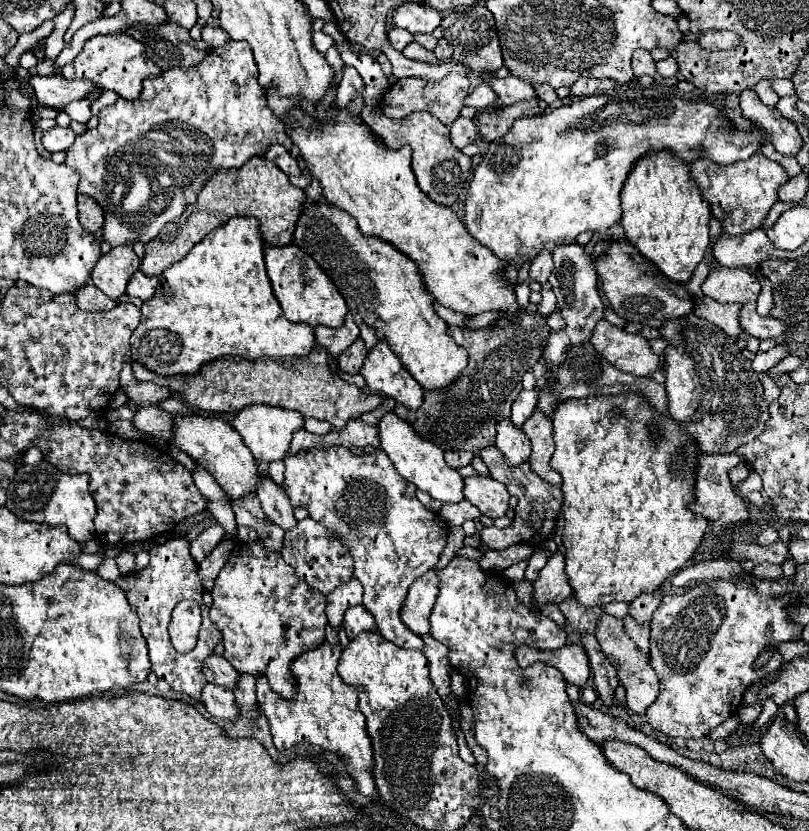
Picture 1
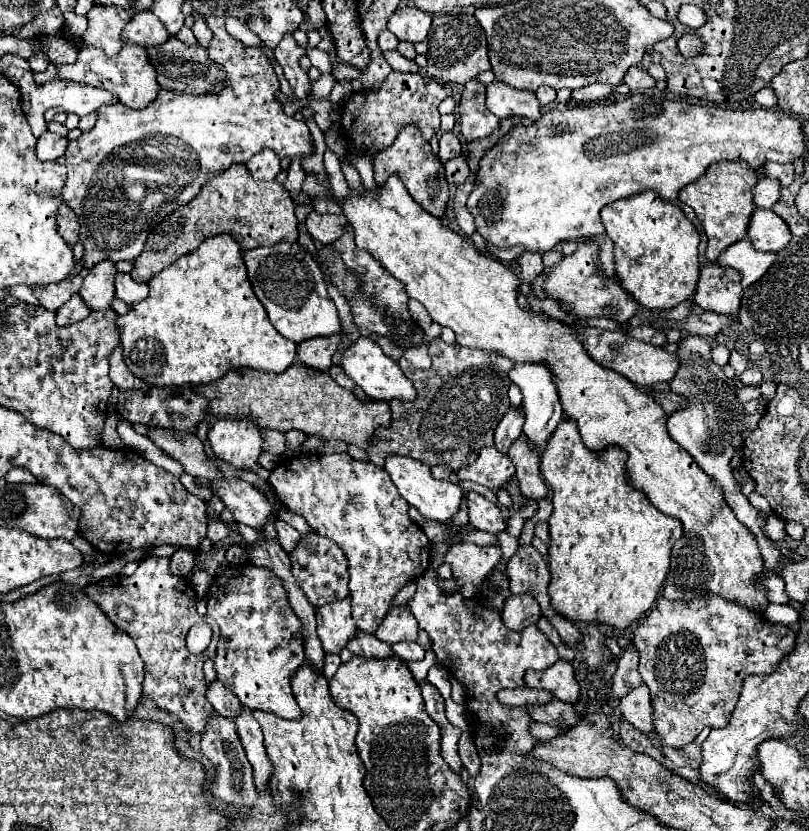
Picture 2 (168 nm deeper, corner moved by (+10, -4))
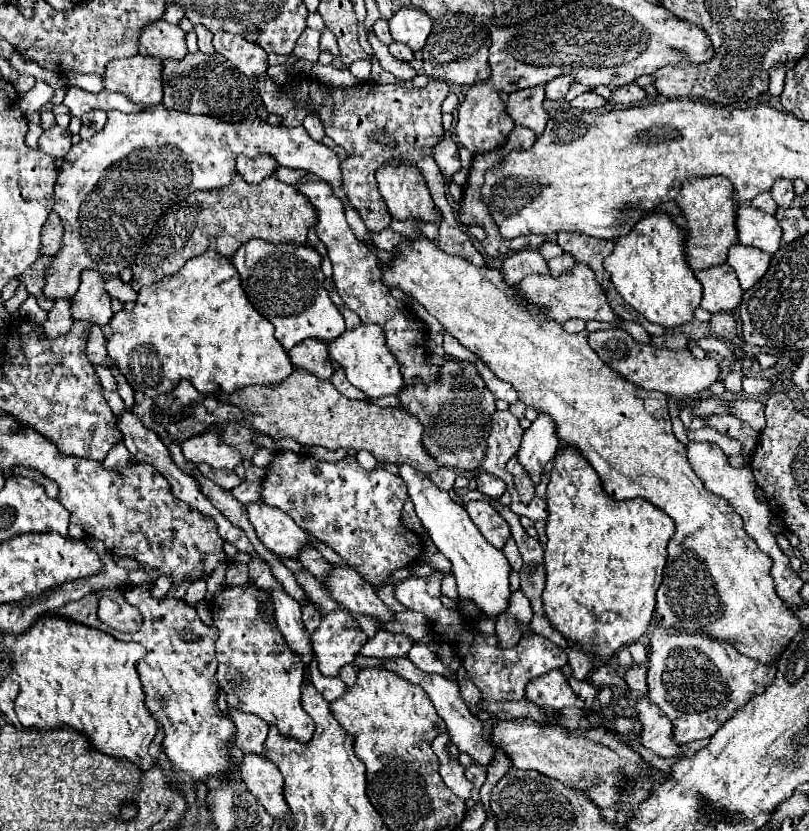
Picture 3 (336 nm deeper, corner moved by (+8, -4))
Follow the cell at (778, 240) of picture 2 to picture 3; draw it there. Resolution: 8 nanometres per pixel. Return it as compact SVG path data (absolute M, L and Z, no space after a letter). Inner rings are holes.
M738 205L736 233L738 233L738 243L758 247L770 255L778 251L782 239L782 229L778 227L776 217L762 213L752 205Z

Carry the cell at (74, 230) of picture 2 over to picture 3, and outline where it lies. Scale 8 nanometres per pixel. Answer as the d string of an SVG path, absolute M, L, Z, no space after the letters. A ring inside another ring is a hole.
M50 211L44 229L42 229L42 255L44 257L52 257L58 253L62 245L62 223L58 219L58 215L54 215L54 211Z

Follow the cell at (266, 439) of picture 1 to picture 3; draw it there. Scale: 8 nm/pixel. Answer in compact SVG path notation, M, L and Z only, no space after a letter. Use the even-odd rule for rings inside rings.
M204 433L204 435L192 437L190 441L186 439L186 443L182 443L182 453L186 461L194 465L206 463L214 469L232 471L238 463L242 463L242 455L234 447L222 443L218 433Z

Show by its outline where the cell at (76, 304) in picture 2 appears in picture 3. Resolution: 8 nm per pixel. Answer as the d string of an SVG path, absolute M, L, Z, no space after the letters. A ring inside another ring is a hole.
M58 299L54 301L54 307L48 311L48 319L42 325L42 331L48 339L54 339L58 335L64 335L72 327L72 317L70 317L70 299Z

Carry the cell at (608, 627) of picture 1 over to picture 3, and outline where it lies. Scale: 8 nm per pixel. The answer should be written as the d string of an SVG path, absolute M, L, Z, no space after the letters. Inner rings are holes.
M648 697L636 701L636 709L638 709L638 721L642 723L640 743L644 747L652 749L658 757L684 755L684 749L674 743L672 723L666 719L666 715L662 715L662 709L650 703Z

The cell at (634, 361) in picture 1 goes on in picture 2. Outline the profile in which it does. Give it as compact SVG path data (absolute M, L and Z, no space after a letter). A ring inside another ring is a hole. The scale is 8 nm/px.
M588 327L584 331L584 335L582 335L582 345L584 345L586 353L598 365L604 365L606 369L612 369L612 371L624 375L626 379L630 379L638 387L652 387L658 381L666 381L668 383L668 381L672 381L672 377L678 371L676 355L670 355L670 353L666 353L660 347L654 347L650 343L632 339L632 337L628 337L622 331L604 331L604 329Z

